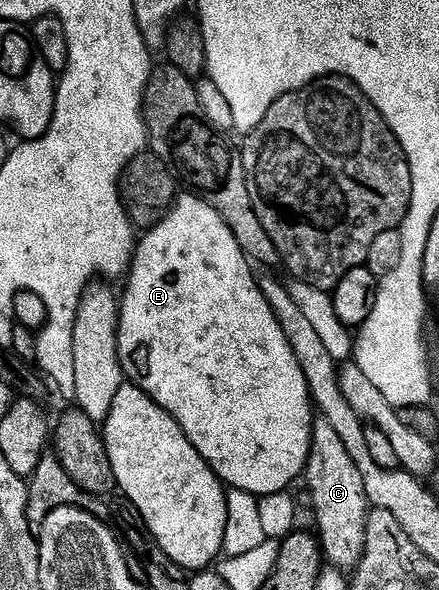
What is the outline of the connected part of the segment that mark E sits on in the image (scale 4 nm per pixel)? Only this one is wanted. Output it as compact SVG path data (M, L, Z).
M181 191L164 213L164 216L143 233L144 236L135 241L132 262L128 265L126 279L123 281L124 293L118 296L118 315L116 318L116 349L120 359L120 368L131 383L136 384L162 410L166 410L182 426L186 438L208 461L210 470L228 488L241 488L262 497L271 492L282 492L289 487L292 479L299 477L304 471L304 463L308 461L308 442L312 439L312 422L314 419L314 403L308 395L308 383L302 374L302 366L298 366L298 358L294 358L294 350L290 350L290 342L286 342L286 334L282 334L282 326L278 326L278 318L274 318L274 310L270 310L270 302L258 290L258 282L254 275L253 265L245 256L234 234L230 234L230 226L222 222L218 210L204 201L203 195L195 191Z

